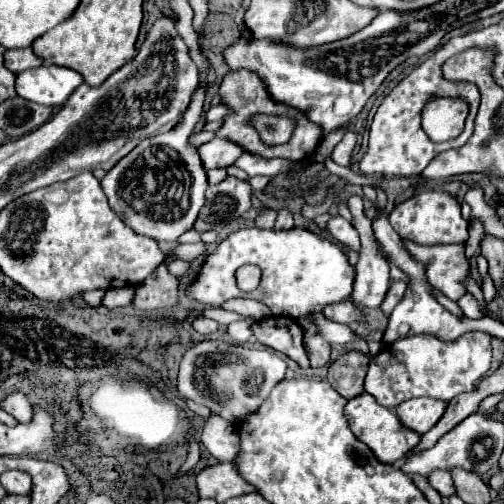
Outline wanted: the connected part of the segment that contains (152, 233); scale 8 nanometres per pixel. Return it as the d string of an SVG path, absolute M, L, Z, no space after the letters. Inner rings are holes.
M198 88L198 90L194 92L194 96L192 96L192 104L190 104L190 108L186 110L186 114L184 114L184 120L182 120L182 122L180 122L180 124L178 124L178 126L176 126L174 130L170 130L170 132L166 132L166 134L158 134L158 136L152 136L152 138L146 138L146 140L144 140L144 142L140 142L140 144L138 144L138 146L136 146L136 148L134 148L134 150L132 150L130 154L126 154L126 156L124 156L124 158L122 158L122 160L120 160L120 162L118 162L118 164L116 164L116 166L112 168L112 170L108 170L108 174L106 174L104 178L102 178L102 188L104 188L104 194L108 196L108 202L110 202L110 208L112 208L112 210L114 210L114 212L116 212L116 214L118 214L118 216L120 216L120 218L122 218L122 220L124 220L124 222L126 222L126 224L128 224L128 226L132 228L132 230L134 230L134 232L138 232L138 234L144 234L144 236L150 236L150 238L154 238L154 240L168 240L168 242L176 242L180 234L184 234L186 230L190 230L190 228L194 226L194 222L196 222L196 216L198 216L198 212L200 212L200 208L204 206L204 192L206 192L206 188L208 188L208 180L206 180L206 170L202 168L202 162L200 162L200 156L196 154L196 148L188 144L188 136L192 134L192 128L196 126L196 122L200 120L200 114L202 114L202 106L204 106L204 92L206 92L206 88ZM158 148L160 148L160 150L170 150L168 154L178 154L178 166L176 166L176 168L166 168L166 164L164 164L164 170L162 170L162 164L160 164L160 162L158 162L158 164L154 166L154 168L156 168L156 170L160 172L158 176L160 176L160 182L162 182L162 190L164 190L164 192L160 192L160 202L158 202L158 206L156 206L156 210L150 210L150 206L146 204L146 198L144 198L144 192L142 192L142 190L136 190L136 192L134 192L134 196L132 196L132 198L134 198L134 202L126 198L126 180L128 180L128 178L126 178L126 174L128 174L128 172L130 172L130 170L132 170L132 168L136 166L136 162L140 162L140 160L144 162L144 166L148 164L146 160L156 160L156 158L154 158L154 152L156 152Z

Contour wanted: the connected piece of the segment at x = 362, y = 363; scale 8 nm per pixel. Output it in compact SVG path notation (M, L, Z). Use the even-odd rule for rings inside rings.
M348 352L338 360L330 362L326 382L340 392L344 398L352 398L364 392L364 376L368 370L370 358L360 352Z

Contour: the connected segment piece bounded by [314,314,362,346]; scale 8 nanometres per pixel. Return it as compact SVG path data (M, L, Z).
M314 314L318 326L320 326L320 332L324 336L324 340L332 346L336 344L350 344L354 340L362 340L362 336L358 336L350 326L344 326L344 324L334 324L330 320L326 320L322 314Z

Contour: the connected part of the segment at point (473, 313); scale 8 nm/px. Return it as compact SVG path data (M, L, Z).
M470 294L462 296L462 298L458 300L458 306L462 308L462 312L464 312L468 318L482 318L482 316L484 316L482 310L480 310L480 306L478 306L478 302L476 302L474 296L470 296Z

